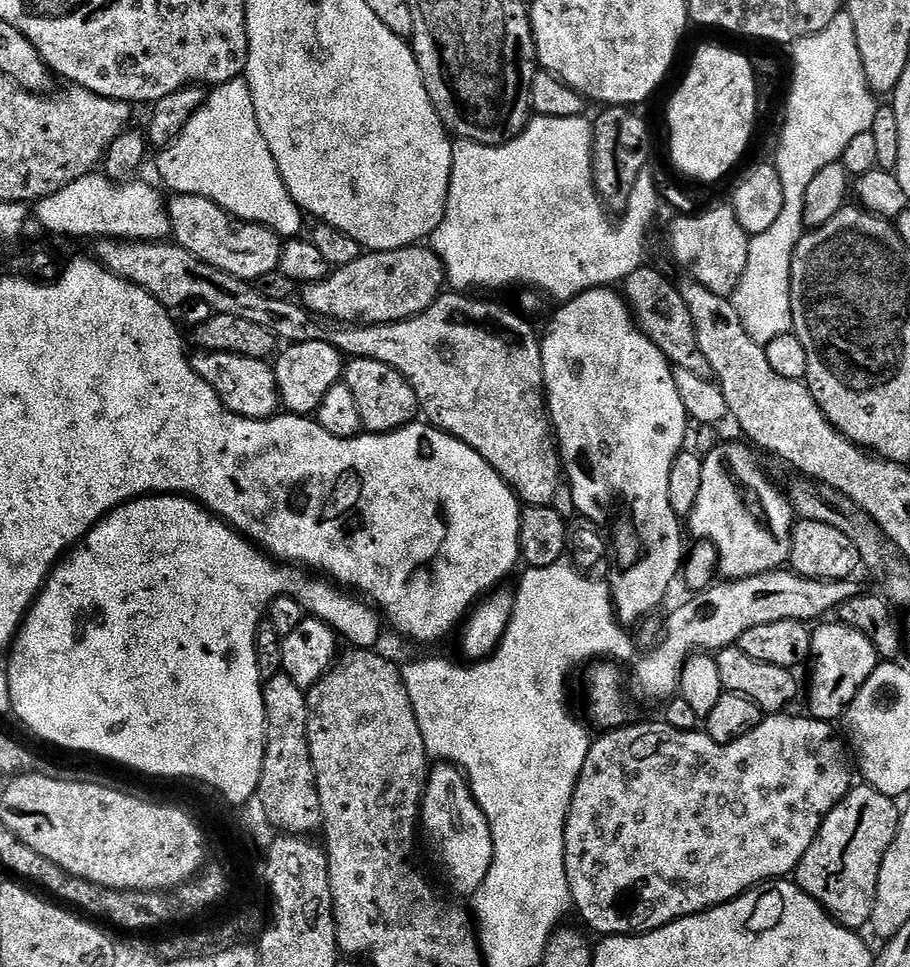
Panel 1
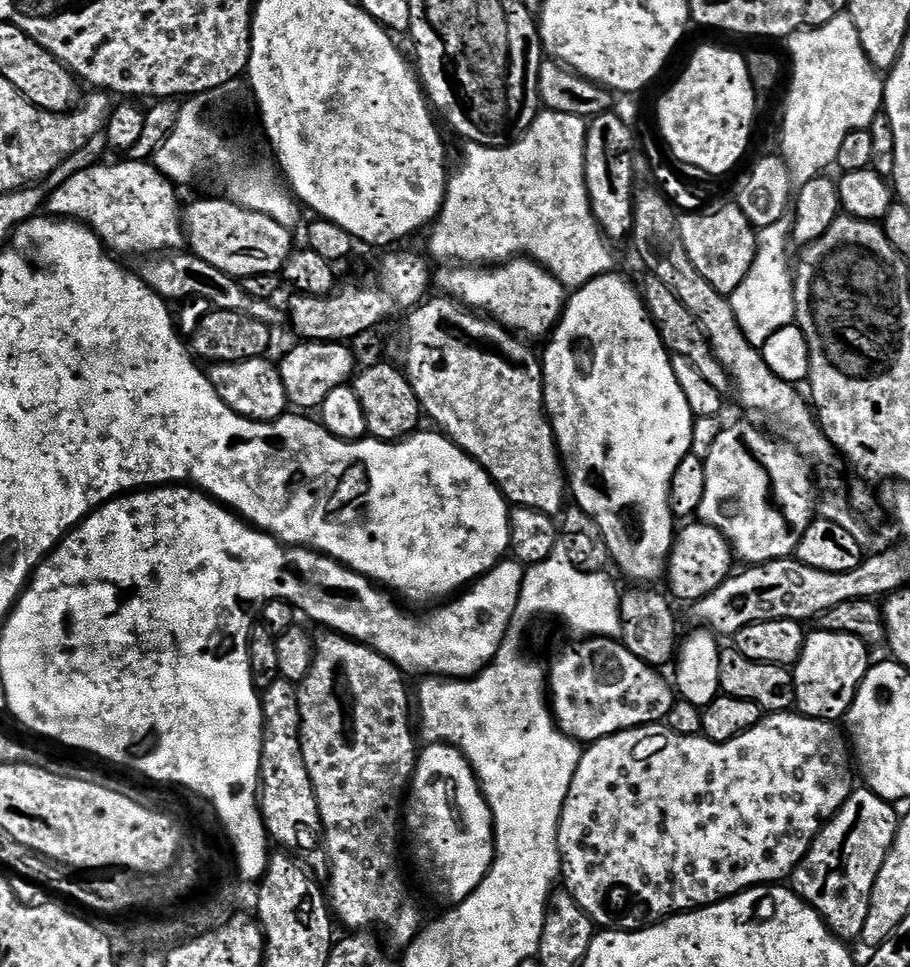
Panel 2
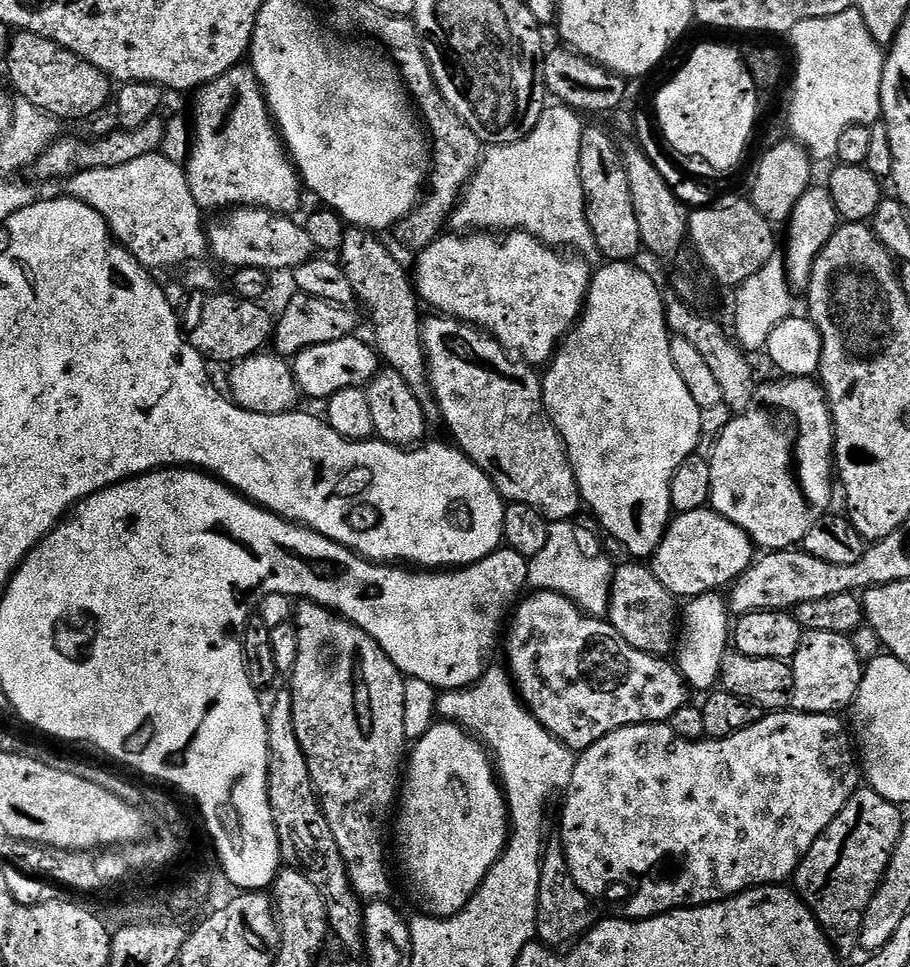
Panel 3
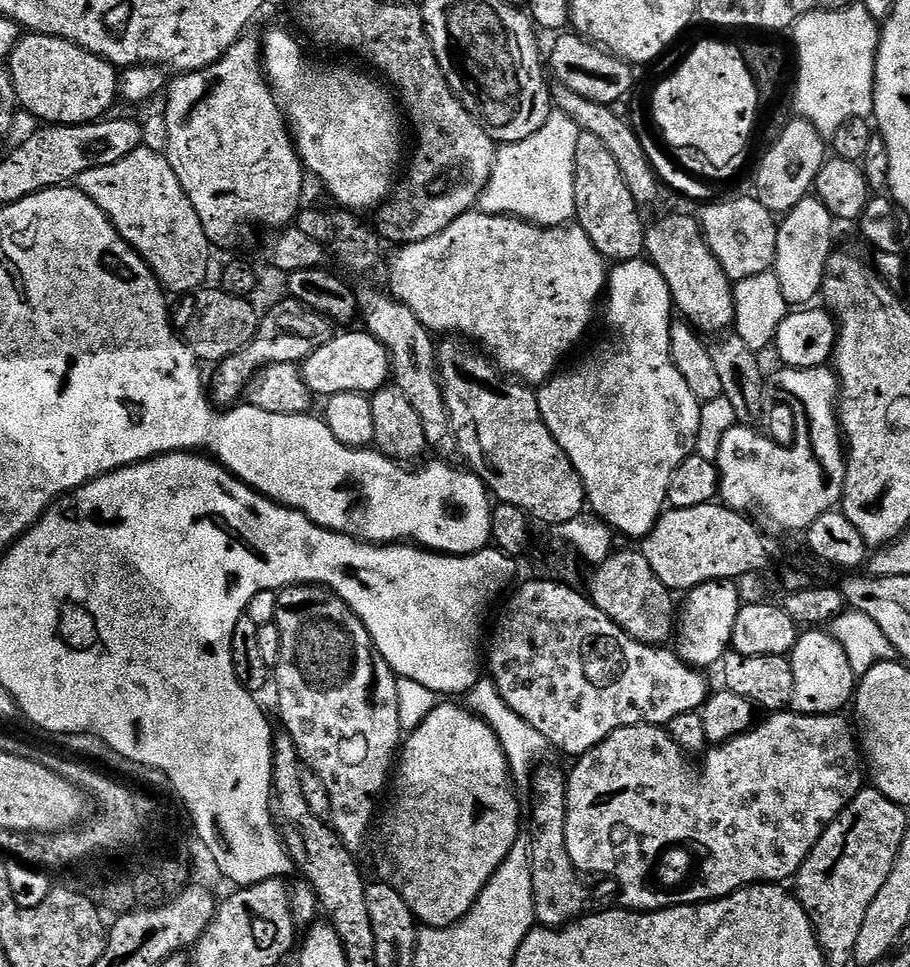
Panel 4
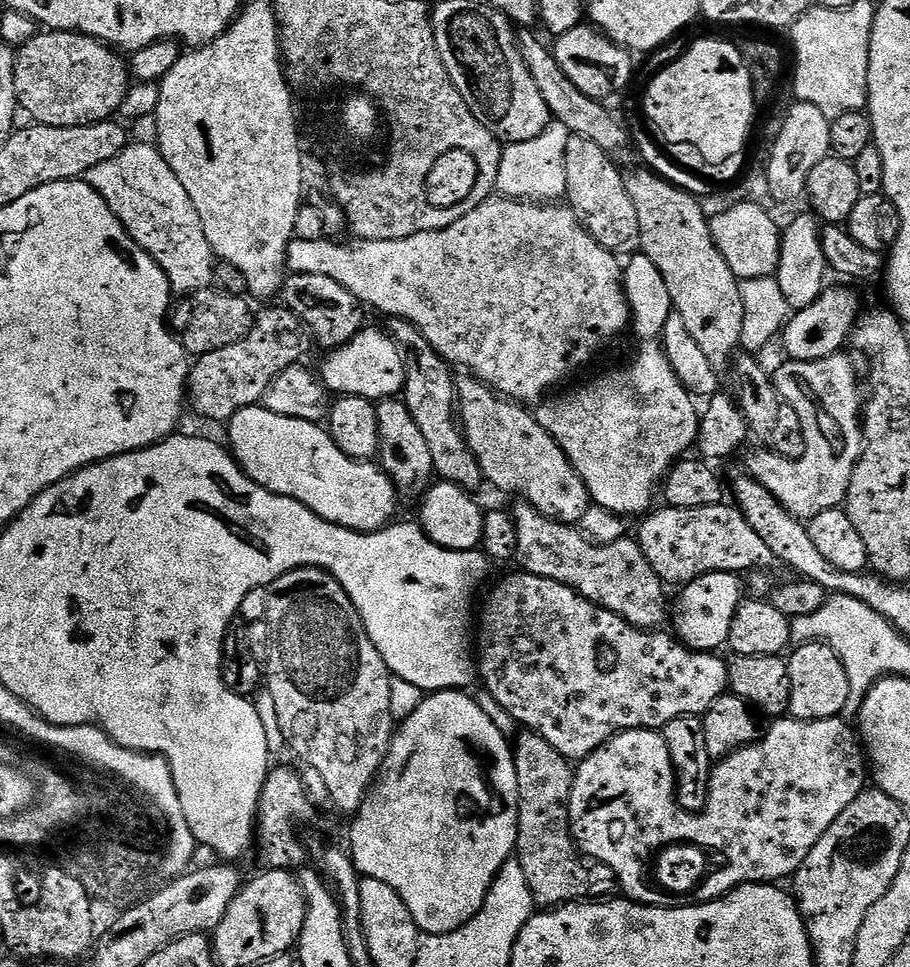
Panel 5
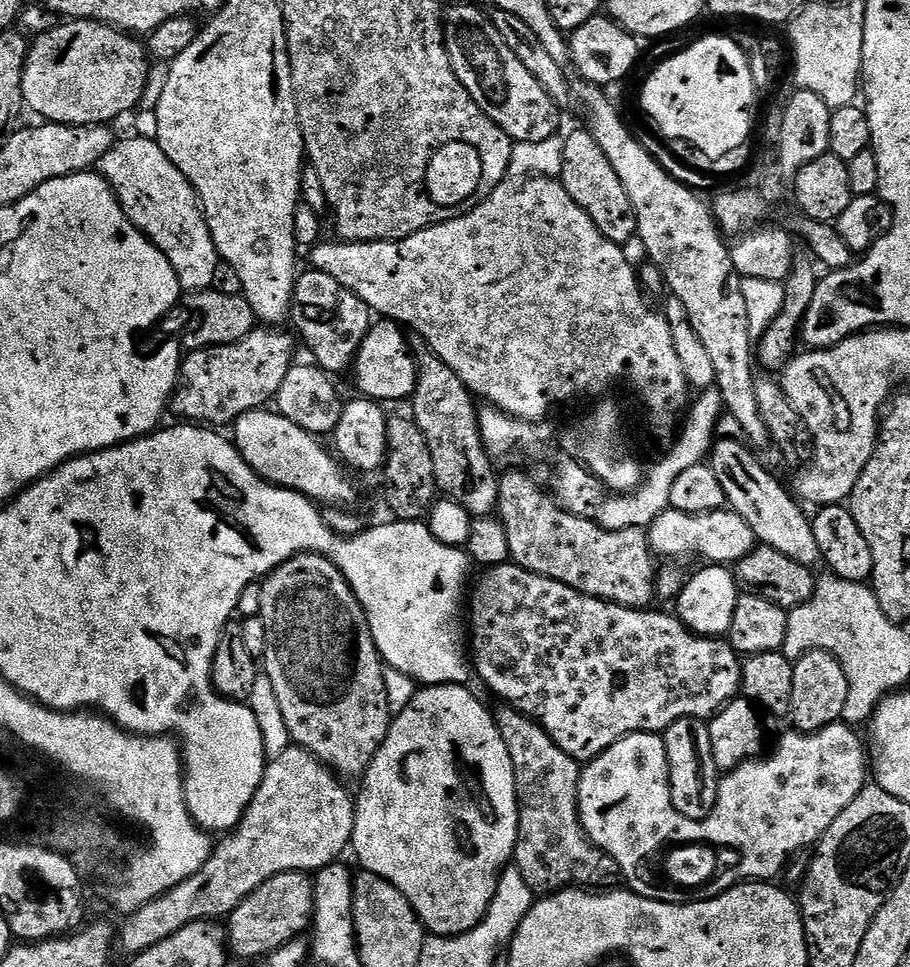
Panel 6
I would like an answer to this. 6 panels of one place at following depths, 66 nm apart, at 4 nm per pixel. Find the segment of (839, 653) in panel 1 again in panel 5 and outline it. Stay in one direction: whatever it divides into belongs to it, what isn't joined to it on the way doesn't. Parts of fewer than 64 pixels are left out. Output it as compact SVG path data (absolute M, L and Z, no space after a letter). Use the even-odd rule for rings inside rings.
M801 643L793 656L787 657L790 670L790 706L788 711L794 720L831 720L845 711L850 698L850 682L838 654L826 643Z

